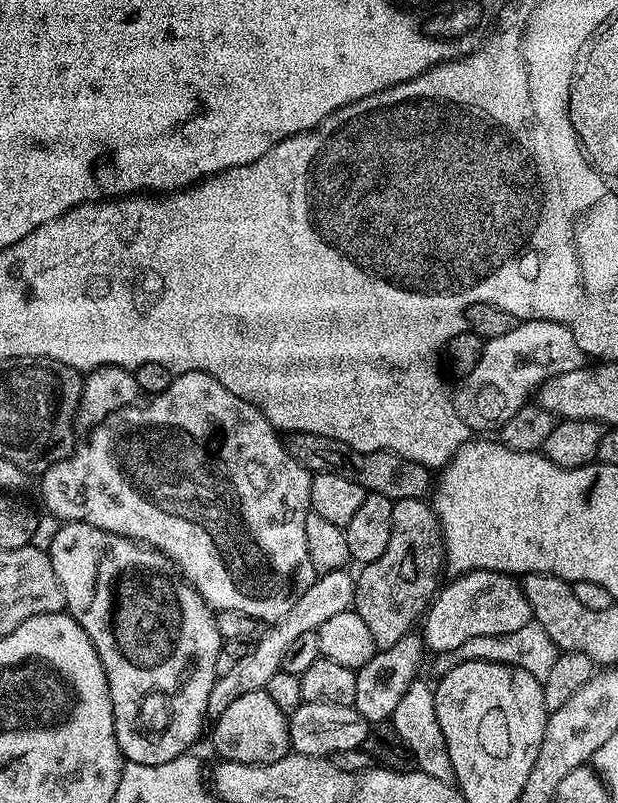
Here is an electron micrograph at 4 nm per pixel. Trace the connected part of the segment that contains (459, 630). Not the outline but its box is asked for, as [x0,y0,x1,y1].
[422,568,533,654]

